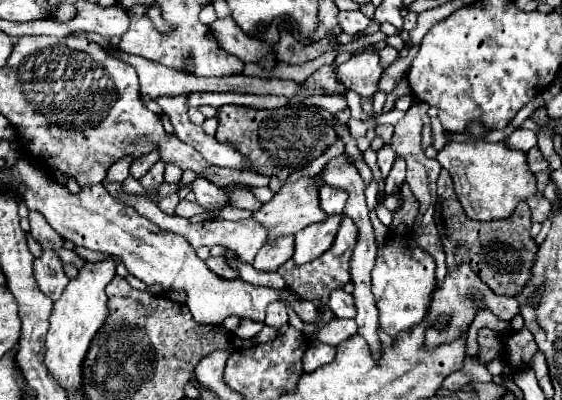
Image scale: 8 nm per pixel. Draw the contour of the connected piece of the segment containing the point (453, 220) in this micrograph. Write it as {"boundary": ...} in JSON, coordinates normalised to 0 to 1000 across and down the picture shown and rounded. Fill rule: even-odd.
{"boundary":[[[792,423],[781,433],[778,483],[788,483],[788,493],[778,498],[774,553],[778,553],[785,598],[792,603],[792,593],[795,593],[795,608],[788,613],[792,638],[795,638],[795,673],[813,673],[817,663],[831,658],[856,693],[856,703],[867,708],[881,733],[906,738],[906,743],[920,738],[945,693],[941,673],[948,663],[948,643],[956,628],[952,598],[941,588],[941,573],[945,573],[941,513],[923,508],[913,543],[906,543],[899,553],[884,553],[884,558],[838,553],[824,533],[824,518],[817,513],[817,498],[806,478],[802,438]]]}

